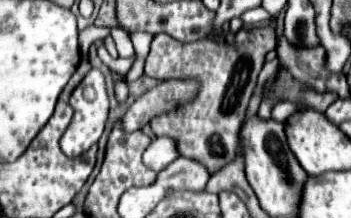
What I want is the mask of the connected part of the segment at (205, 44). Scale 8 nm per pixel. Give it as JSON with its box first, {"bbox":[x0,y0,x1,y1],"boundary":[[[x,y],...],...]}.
{"bbox":[150,29,276,173],"boundary":[[[240,29],[234,43],[216,43],[208,39],[180,43],[164,33],[156,35],[150,55],[154,55],[154,71],[160,71],[160,81],[194,79],[200,83],[200,91],[192,101],[154,117],[152,131],[156,135],[174,137],[180,155],[204,163],[210,173],[222,169],[236,155],[238,133],[242,129],[250,95],[264,65],[264,57],[274,47],[276,37],[270,29]]]}

